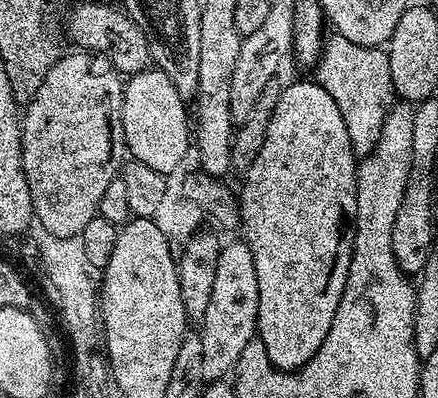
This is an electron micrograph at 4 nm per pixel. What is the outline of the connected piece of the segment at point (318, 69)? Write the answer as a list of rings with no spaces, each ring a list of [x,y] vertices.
[[[336,32],[326,37],[321,47],[321,59],[315,67],[315,81],[331,95],[331,100],[347,124],[347,136],[358,159],[368,156],[379,144],[379,132],[383,132],[383,120],[387,120],[389,109],[395,105],[391,64],[388,53],[380,46],[364,46],[339,36]]]

